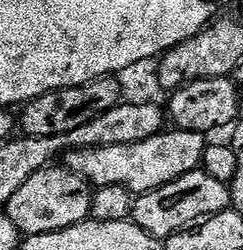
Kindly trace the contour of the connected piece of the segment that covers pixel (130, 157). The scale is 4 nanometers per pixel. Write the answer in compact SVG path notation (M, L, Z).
M171 128L152 135L152 139L144 139L144 143L120 143L117 147L88 147L87 149L72 149L64 157L64 168L80 175L94 189L100 187L124 187L135 195L156 191L156 187L164 187L164 183L172 183L180 179L180 175L188 175L192 170L199 168L202 156L208 144L207 138L200 133Z

